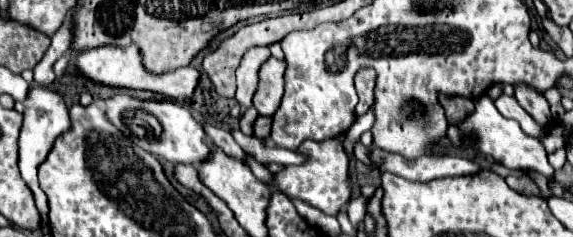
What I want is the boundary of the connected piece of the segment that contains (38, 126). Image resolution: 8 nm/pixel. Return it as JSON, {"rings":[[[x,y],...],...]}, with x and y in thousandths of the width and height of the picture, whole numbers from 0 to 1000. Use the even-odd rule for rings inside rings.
{"rings":[[[86,363],[51,371],[40,439],[44,439],[44,464],[40,464],[40,540],[37,540],[37,574],[33,574],[33,717],[37,717],[37,751],[44,759],[44,776],[54,793],[54,810],[61,827],[61,861],[65,861],[65,886],[72,895],[72,920],[79,928],[86,878],[82,878],[79,810],[68,793],[68,768],[65,768],[65,709],[82,667],[86,633],[92,624],[96,582],[103,565],[110,565],[113,549],[120,549],[120,481],[117,481],[110,405],[99,397],[99,380],[92,380]]]}

